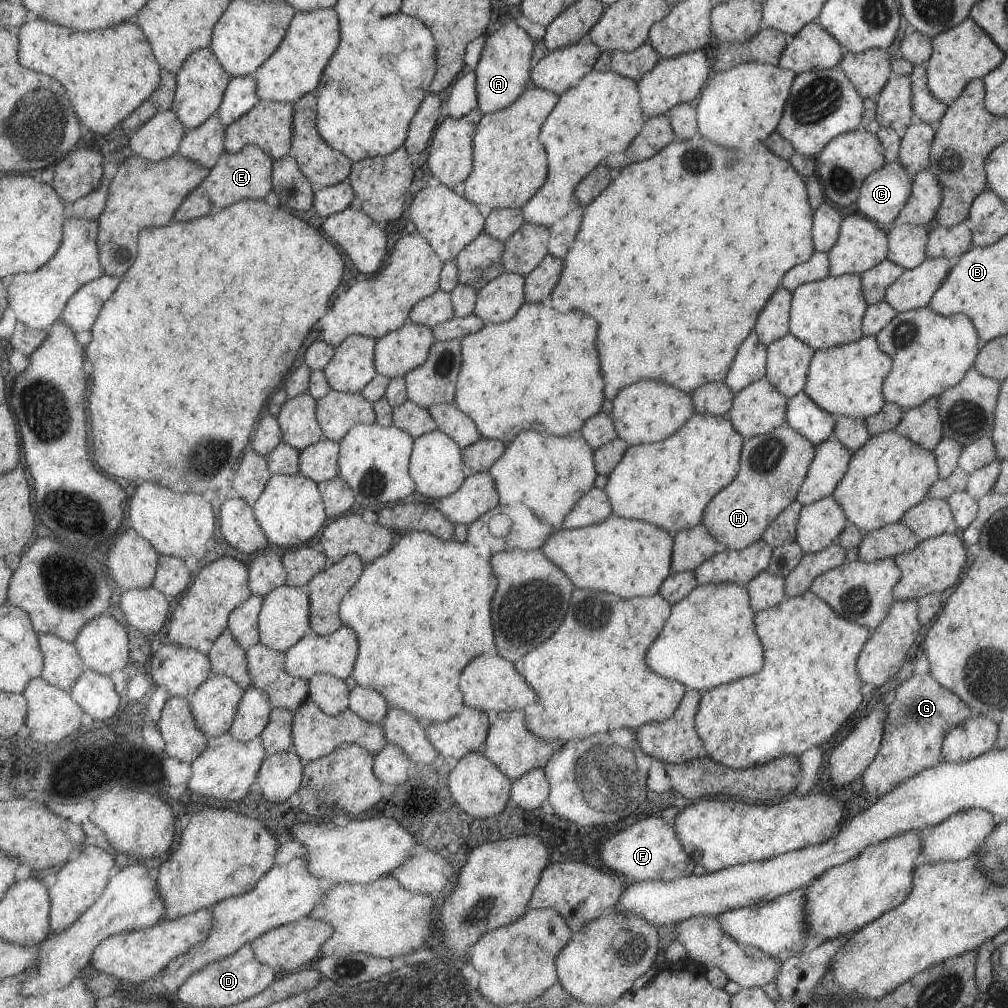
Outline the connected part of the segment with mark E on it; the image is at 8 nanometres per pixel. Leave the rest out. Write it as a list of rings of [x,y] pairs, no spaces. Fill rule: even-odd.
[[[257,145],[246,146],[238,153],[225,152],[202,185],[180,206],[175,218],[193,220],[213,214],[215,208],[227,208],[247,199],[265,198],[274,190],[274,161],[266,150]]]

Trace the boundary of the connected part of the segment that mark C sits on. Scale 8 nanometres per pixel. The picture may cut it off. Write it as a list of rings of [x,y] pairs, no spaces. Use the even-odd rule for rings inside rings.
[[[899,162],[884,163],[863,179],[856,198],[859,213],[887,229],[907,202],[911,183]]]

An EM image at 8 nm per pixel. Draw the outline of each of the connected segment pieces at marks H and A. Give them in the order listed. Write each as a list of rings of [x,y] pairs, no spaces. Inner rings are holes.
[[[787,424],[779,425],[762,435],[752,436],[750,439],[742,439],[740,448],[739,470],[735,478],[724,486],[705,505],[702,514],[702,525],[716,540],[721,548],[740,551],[747,548],[751,543],[762,538],[765,527],[783,510],[788,504],[796,500],[796,494],[803,482],[815,454],[815,447],[809,440],[803,438],[798,432],[789,428]]]
[[[514,19],[507,20],[498,30],[486,35],[474,70],[478,109],[483,115],[508,107],[525,90],[525,81],[530,77],[529,60],[531,60],[533,45],[535,45],[535,42],[520,26],[515,24]]]

